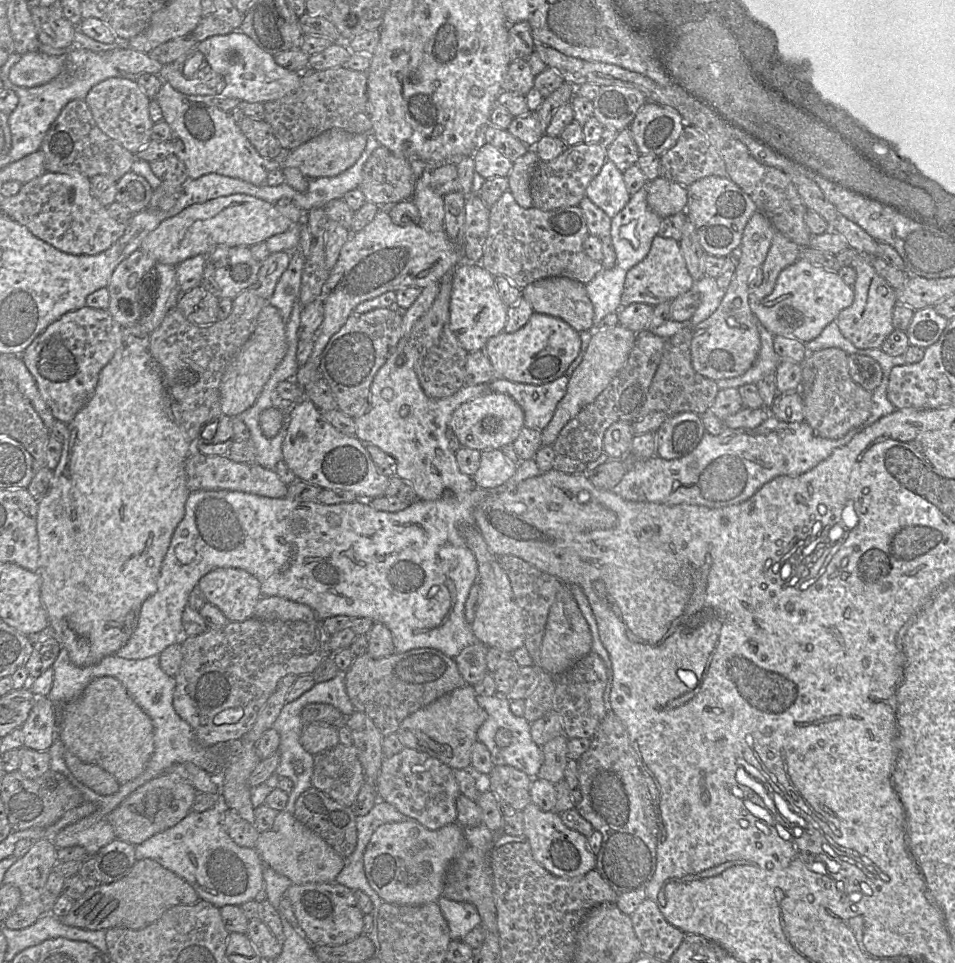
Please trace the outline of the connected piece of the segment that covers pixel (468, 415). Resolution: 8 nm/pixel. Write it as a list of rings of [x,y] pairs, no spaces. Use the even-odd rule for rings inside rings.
[[[489,392],[460,405],[452,414],[449,427],[457,436],[462,447],[480,452],[501,449],[513,444],[524,427],[524,413],[519,404],[510,396]]]

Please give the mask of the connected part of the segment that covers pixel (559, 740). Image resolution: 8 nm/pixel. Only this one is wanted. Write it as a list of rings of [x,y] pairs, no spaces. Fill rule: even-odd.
[[[559,735],[541,748],[544,754],[544,762],[538,772],[538,778],[548,780],[553,784],[565,779],[565,769],[568,763],[568,737]]]

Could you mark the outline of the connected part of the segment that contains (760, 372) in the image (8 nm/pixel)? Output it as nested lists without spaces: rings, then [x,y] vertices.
[[[755,316],[755,324],[760,336],[760,350],[752,367],[743,375],[716,381],[719,389],[738,388],[746,384],[756,384],[766,375],[775,373],[781,359],[773,347],[774,335]]]

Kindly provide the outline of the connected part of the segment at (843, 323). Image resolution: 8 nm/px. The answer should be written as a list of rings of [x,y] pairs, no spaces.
[[[858,253],[852,260],[851,266],[857,273],[857,279],[853,286],[854,301],[851,306],[843,309],[836,318],[836,322],[842,335],[859,349],[881,348],[885,339],[894,330],[893,310],[898,304],[897,291],[893,289],[884,278],[877,274],[871,265],[871,260],[869,259],[870,257],[876,256],[865,256]]]

